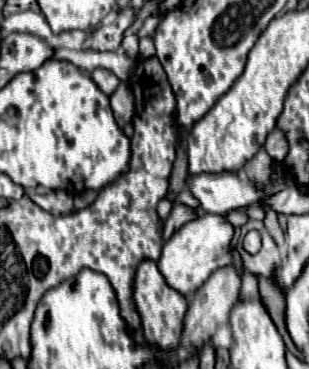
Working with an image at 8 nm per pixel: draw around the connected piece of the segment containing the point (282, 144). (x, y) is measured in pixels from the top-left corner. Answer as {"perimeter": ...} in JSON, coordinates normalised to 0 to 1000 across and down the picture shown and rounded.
{"perimeter":[[[887,350],[874,366],[867,366],[867,377],[861,377],[861,388],[854,388],[854,404],[867,409],[867,420],[887,431],[887,436],[919,436],[926,431],[926,420],[932,420],[932,377],[926,377],[926,366],[906,355],[906,350]]]}

